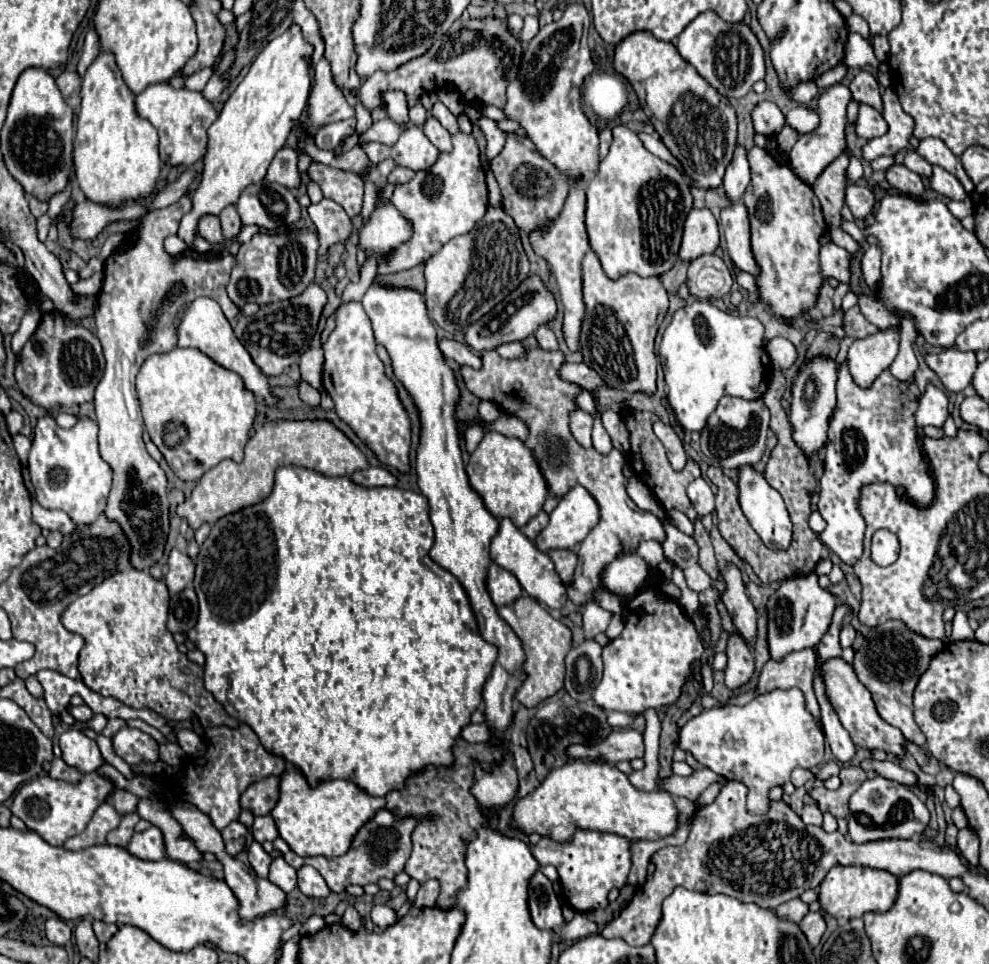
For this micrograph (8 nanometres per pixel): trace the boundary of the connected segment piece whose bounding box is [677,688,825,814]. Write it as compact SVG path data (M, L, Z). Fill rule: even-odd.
M789 688L755 696L755 700L743 708L715 706L703 710L679 730L677 746L691 752L697 762L711 768L715 774L747 784L747 810L765 814L769 808L767 792L773 786L785 784L793 768L817 766L823 760L825 738L811 712L807 712L803 692L799 692L799 688Z

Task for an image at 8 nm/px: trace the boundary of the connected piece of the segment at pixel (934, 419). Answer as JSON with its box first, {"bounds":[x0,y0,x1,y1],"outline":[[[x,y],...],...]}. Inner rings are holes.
{"bounds":[915,384,949,428],"outline":[[[927,384],[925,392],[919,398],[919,410],[915,414],[917,426],[933,424],[933,426],[941,428],[949,414],[947,406],[949,406],[949,400],[947,400],[945,392],[941,388],[937,388],[935,384]]]}

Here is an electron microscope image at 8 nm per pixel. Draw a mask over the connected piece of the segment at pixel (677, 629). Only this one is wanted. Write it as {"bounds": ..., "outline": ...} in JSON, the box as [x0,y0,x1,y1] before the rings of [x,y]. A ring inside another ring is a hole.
{"bounds":[593,572,703,714],"outline":[[[655,572],[653,578],[647,580],[647,584],[639,590],[637,596],[633,596],[623,612],[625,618],[625,628],[621,632],[619,638],[611,640],[605,648],[603,648],[603,664],[605,664],[605,672],[603,678],[599,682],[599,686],[593,692],[593,700],[595,704],[599,704],[605,712],[611,710],[619,710],[619,712],[627,712],[627,714],[643,714],[649,708],[667,708],[671,704],[677,702],[677,698],[681,696],[681,690],[685,686],[685,682],[691,676],[691,664],[695,658],[701,658],[703,654],[703,642],[699,638],[699,632],[693,624],[693,620],[683,612],[683,608],[679,606],[677,600],[661,596],[659,594],[659,586],[663,584],[663,578]]]}

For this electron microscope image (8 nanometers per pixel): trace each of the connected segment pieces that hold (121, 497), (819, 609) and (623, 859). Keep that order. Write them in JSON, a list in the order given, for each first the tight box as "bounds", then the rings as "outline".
[{"bounds":[95,196,237,570],"outline":[[[183,196],[179,202],[171,204],[169,208],[149,212],[141,224],[133,230],[135,246],[131,246],[125,252],[115,252],[105,262],[105,280],[99,292],[99,310],[95,314],[97,322],[97,338],[101,340],[103,354],[105,354],[105,374],[95,390],[95,414],[99,424],[99,452],[101,458],[111,466],[113,470],[113,486],[109,494],[109,504],[105,508],[105,516],[109,520],[119,522],[123,528],[123,534],[127,536],[127,542],[131,544],[131,560],[129,564],[137,570],[151,568],[157,564],[163,556],[167,532],[169,532],[169,502],[167,502],[167,478],[163,468],[149,456],[145,450],[145,442],[141,438],[143,434],[143,418],[139,408],[139,398],[135,390],[135,376],[141,368],[141,364],[153,356],[153,354],[165,354],[177,346],[177,328],[179,320],[183,318],[183,312],[187,310],[187,304],[191,304],[199,296],[213,298],[223,314],[231,320],[237,316],[237,306],[227,298],[225,286],[229,282],[231,268],[235,260],[229,252],[223,252],[223,256],[215,260],[205,260],[197,256],[181,256],[179,260],[173,260],[163,250],[163,240],[171,234],[177,234],[177,226],[183,214],[191,210],[191,200]]]},{"bounds":[767,572,839,660],"outline":[[[815,572],[807,576],[793,576],[783,580],[779,590],[767,602],[769,622],[771,622],[771,632],[769,632],[771,658],[781,660],[789,652],[815,646],[827,632],[837,602],[839,600],[833,592],[819,586]]]},{"bounds":[531,830,631,912],"outline":[[[579,830],[569,844],[557,844],[549,838],[541,838],[537,846],[531,848],[531,854],[537,858],[541,866],[553,864],[559,872],[561,888],[567,896],[569,906],[575,912],[591,912],[597,908],[607,908],[609,890],[623,888],[631,868],[631,854],[629,854],[629,840],[617,834],[601,834]]]}]

